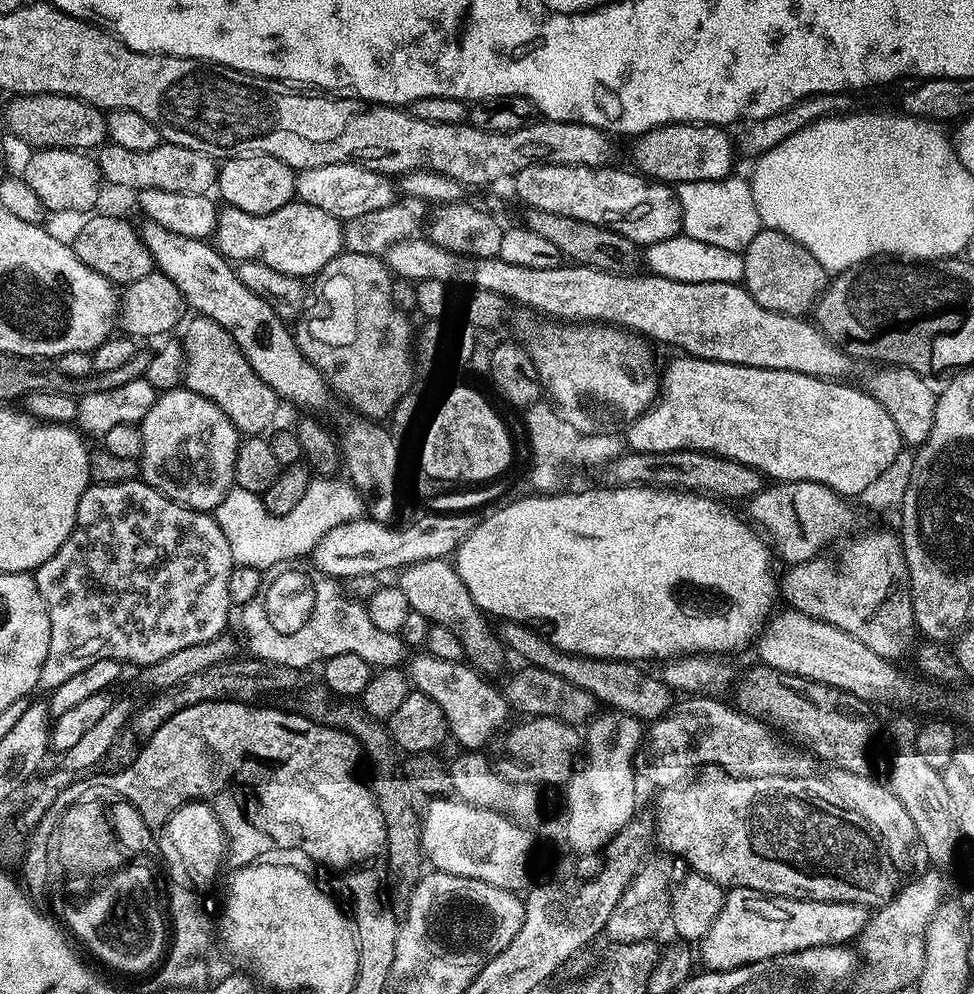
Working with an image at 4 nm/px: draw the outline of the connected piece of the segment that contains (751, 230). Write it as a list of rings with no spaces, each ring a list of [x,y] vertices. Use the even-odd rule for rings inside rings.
[[[729,174],[723,180],[699,180],[686,182],[676,188],[682,210],[683,235],[698,242],[710,242],[710,246],[722,246],[722,250],[743,253],[754,242],[762,227],[758,206],[754,202],[752,185],[737,174]]]

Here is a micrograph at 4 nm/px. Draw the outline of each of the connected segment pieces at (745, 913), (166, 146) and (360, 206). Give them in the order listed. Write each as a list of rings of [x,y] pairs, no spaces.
[[[729,888],[724,894],[724,905],[722,910],[714,922],[710,926],[710,930],[706,930],[706,934],[698,942],[698,960],[704,963],[705,969],[713,972],[725,972],[726,970],[734,970],[738,966],[746,966],[750,962],[762,962],[766,958],[774,958],[782,954],[790,954],[798,950],[810,950],[811,948],[826,948],[829,946],[844,946],[849,942],[847,940],[855,941],[859,937],[861,930],[866,926],[868,917],[870,915],[869,909],[864,908],[860,904],[847,904],[846,902],[818,902],[817,900],[791,900],[785,896],[768,896],[765,892],[758,890],[746,890],[745,888]]]
[[[108,142],[95,153],[94,159],[100,166],[101,177],[120,188],[153,188],[195,196],[208,196],[216,188],[217,161],[186,146],[161,142],[148,150],[126,150],[126,146]]]
[[[345,162],[297,171],[296,196],[302,203],[318,206],[318,210],[326,210],[326,214],[345,222],[357,218],[360,214],[390,207],[398,196],[391,183],[393,184],[393,181],[375,167],[359,162]]]

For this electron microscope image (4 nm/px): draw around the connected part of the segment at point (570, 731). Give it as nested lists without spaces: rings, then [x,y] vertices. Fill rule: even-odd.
[[[537,716],[525,719],[525,724],[520,724],[504,740],[504,753],[500,761],[496,760],[494,767],[496,772],[509,781],[522,785],[537,786],[536,784],[560,784],[567,785],[572,773],[578,767],[578,757],[582,752],[582,736],[575,727],[564,721],[555,720],[552,717]]]

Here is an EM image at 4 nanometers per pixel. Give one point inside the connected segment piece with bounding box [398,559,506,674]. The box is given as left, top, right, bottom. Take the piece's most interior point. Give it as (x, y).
(434, 589)

